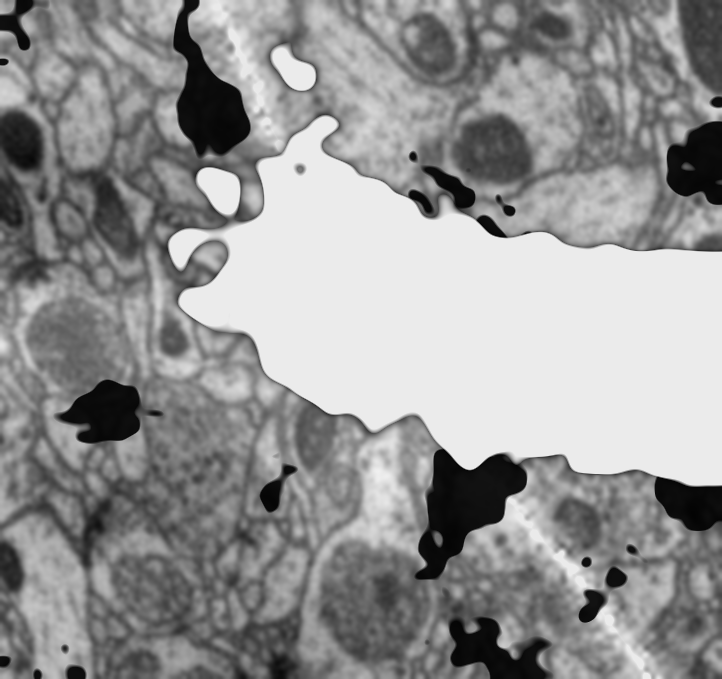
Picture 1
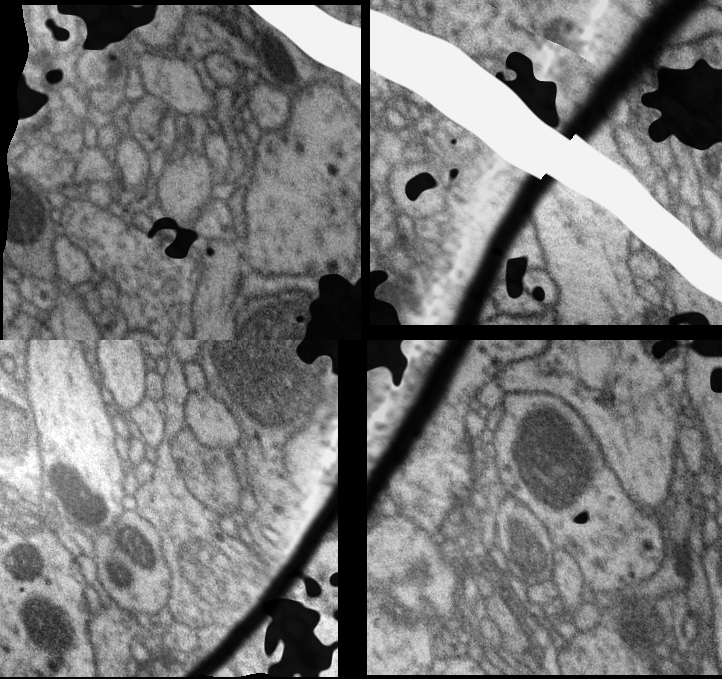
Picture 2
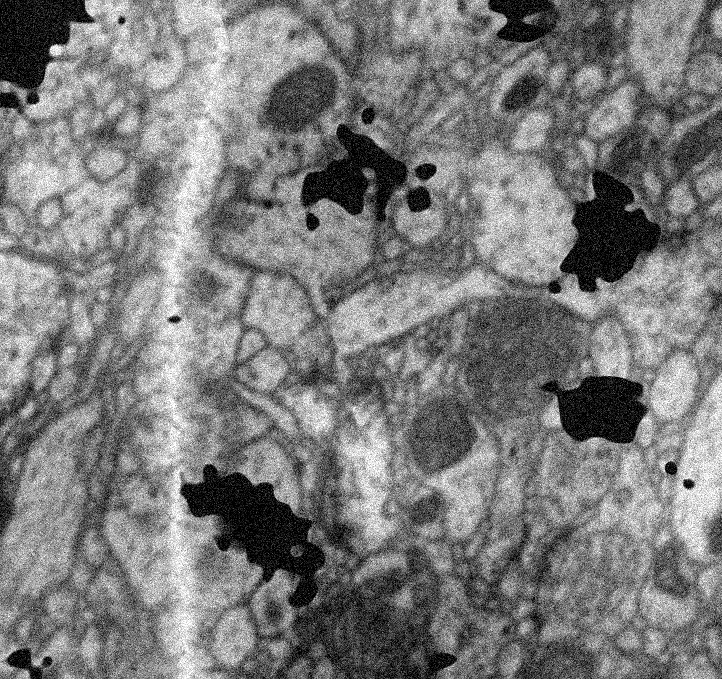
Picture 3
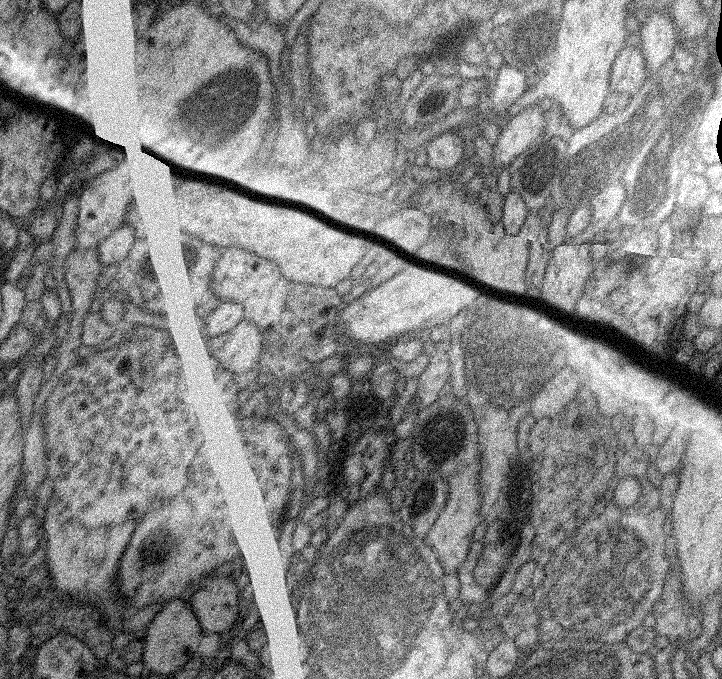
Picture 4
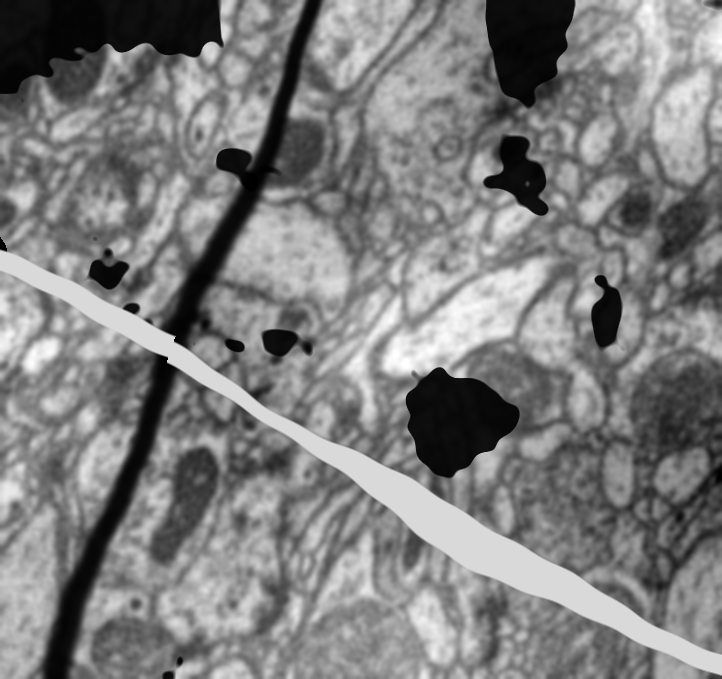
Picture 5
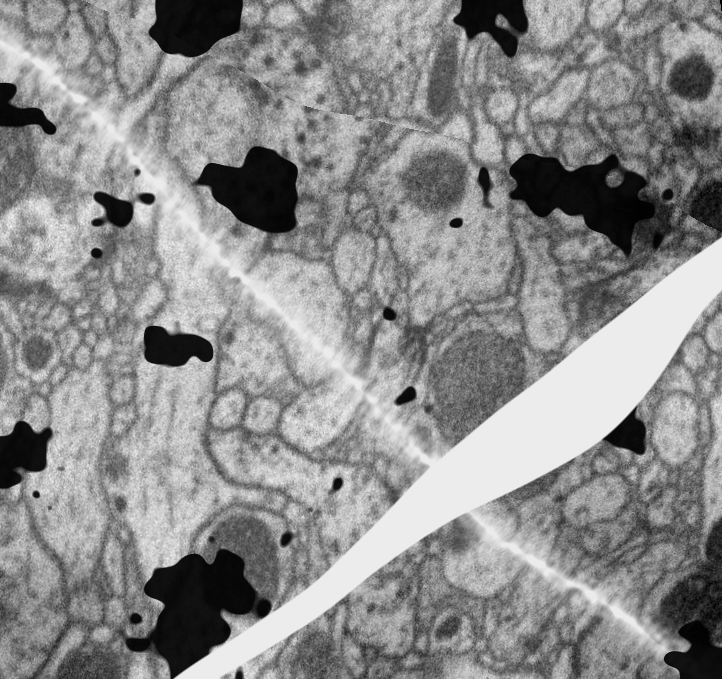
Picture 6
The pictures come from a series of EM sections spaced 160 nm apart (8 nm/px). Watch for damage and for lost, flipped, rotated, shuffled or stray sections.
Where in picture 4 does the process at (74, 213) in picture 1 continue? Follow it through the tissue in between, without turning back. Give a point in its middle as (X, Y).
(607, 204)

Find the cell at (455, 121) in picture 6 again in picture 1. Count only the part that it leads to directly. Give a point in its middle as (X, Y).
(256, 199)

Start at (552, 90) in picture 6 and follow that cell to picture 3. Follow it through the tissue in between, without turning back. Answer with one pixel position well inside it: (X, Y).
(620, 109)

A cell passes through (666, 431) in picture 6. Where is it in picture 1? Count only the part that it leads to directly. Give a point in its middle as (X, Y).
(70, 432)

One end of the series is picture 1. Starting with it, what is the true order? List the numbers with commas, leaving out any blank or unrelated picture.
1, 5, 4, 3, 2, 6

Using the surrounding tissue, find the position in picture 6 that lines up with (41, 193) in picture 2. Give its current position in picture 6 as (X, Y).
(689, 206)

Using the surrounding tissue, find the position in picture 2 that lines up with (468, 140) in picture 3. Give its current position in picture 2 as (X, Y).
(348, 137)

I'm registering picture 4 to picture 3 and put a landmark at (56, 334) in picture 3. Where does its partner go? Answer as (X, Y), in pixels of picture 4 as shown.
(11, 281)

